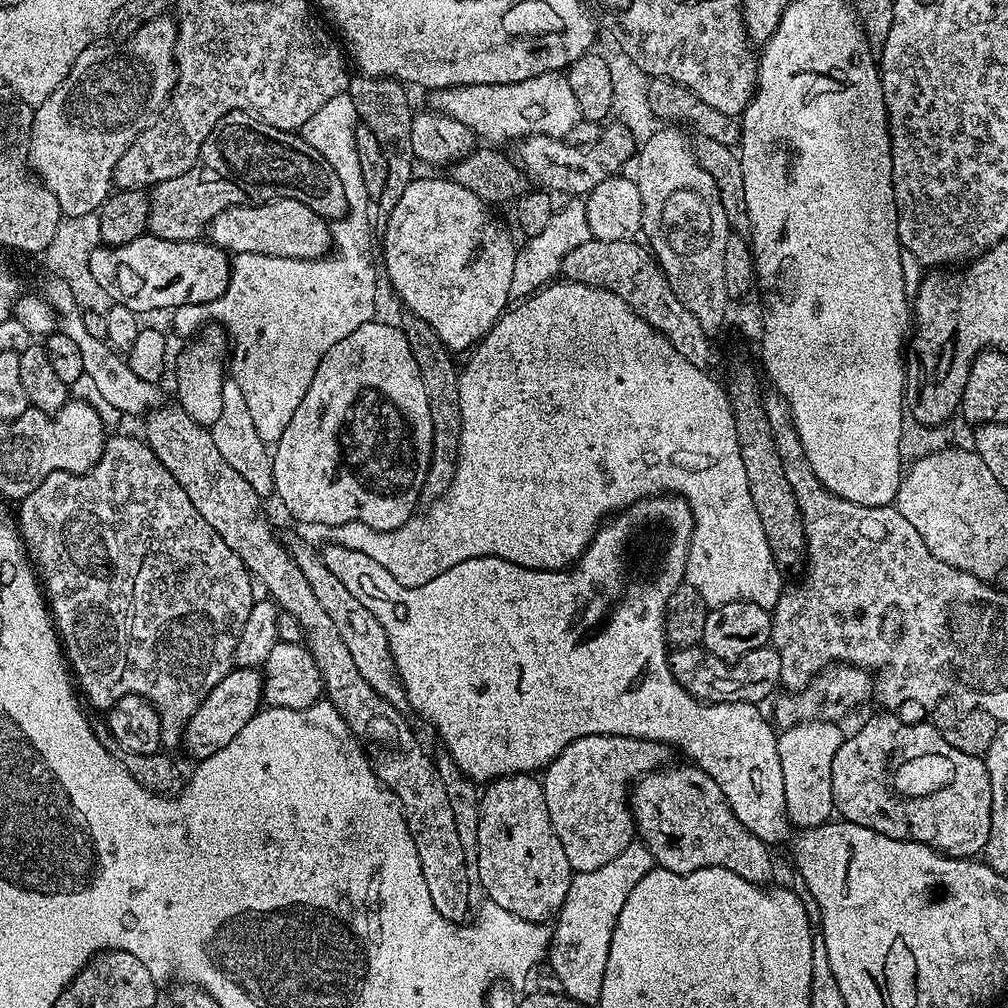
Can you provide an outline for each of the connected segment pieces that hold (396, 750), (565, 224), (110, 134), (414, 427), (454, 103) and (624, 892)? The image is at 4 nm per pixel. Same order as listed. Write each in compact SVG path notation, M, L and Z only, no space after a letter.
M175 403L160 407L153 407L147 413L143 421L143 439L150 450L154 450L156 460L162 462L162 466L174 474L178 486L186 490L186 498L194 502L194 510L198 510L198 514L202 514L202 518L218 530L222 542L226 542L226 546L242 558L255 583L269 592L265 593L277 609L298 618L298 626L302 626L304 631L303 643L310 650L314 662L318 662L327 703L333 704L338 714L342 714L349 733L364 749L376 777L389 792L395 794L400 811L408 819L408 829L412 832L414 846L422 862L422 878L426 878L430 900L434 902L438 914L447 920L463 921L463 916L470 912L467 904L468 882L464 879L466 862L458 830L454 830L450 798L446 798L446 786L442 786L442 778L438 778L436 761L426 748L424 752L415 730L403 716L405 713L386 702L386 698L378 695L370 682L366 682L366 678L358 672L353 655L346 642L342 642L342 634L338 634L338 626L334 626L330 614L326 614L314 590L310 590L310 582L306 582L306 574L302 574L295 555L284 549L271 522L264 517L264 508L260 505L263 504L262 498L254 486L250 486L250 482L246 482L246 478L242 478L242 474L238 474L226 458L222 458L211 431L205 425L194 422L194 418Z
M572 198L566 201L561 209L555 209L550 218L549 225L542 233L529 237L519 247L514 258L514 275L510 278L509 301L523 302L540 291L550 281L553 281L563 269L566 254L583 242L591 239L592 231L586 219L586 210L581 199Z
M166 14L154 18L150 22L143 24L138 31L123 37L123 39L116 43L120 44L104 44L97 42L91 44L86 50L82 50L82 54L78 54L78 58L74 62L70 74L66 74L62 86L58 86L58 90L54 90L54 94L50 94L50 98L46 98L46 102L35 105L32 114L32 137L30 138L30 146L28 147L28 162L34 175L45 184L50 190L50 194L54 194L54 198L58 198L58 206L60 207L61 213L65 216L90 214L103 206L104 201L108 199L114 188L112 182L114 166L118 166L118 158L122 158L122 154L126 154L128 147L135 142L136 136L140 132L143 132L146 125L149 123L150 117L153 115L152 103L154 103L155 100L160 100L160 102L167 101L172 91L176 88L175 19L166 22Z
M373 318L369 324L358 326L354 334L346 334L342 342L330 346L326 350L326 358L318 362L318 370L314 370L314 382L310 382L310 390L306 390L306 398L302 398L302 406L294 410L294 418L290 418L290 426L282 430L282 438L274 446L272 452L272 469L275 476L275 495L280 496L284 508L296 520L304 524L329 524L335 526L346 522L362 522L379 532L392 532L401 528L414 515L414 504L422 497L422 489L428 477L430 449L432 447L432 419L430 418L430 398L426 398L426 386L422 386L422 374L418 370L418 362L414 362L414 354L410 354L410 342L406 342L403 327L383 324L380 318Z
M558 72L538 74L517 84L475 84L461 88L442 88L433 91L431 96L431 107L435 111L458 119L484 142L519 142L525 136L564 138L567 131L582 119L567 75Z
M633 842L618 854L618 858L606 862L606 866L598 866L598 870L578 872L573 875L570 890L567 891L566 902L561 906L552 928L552 942L548 945L547 963L552 963L550 972L562 982L563 995L581 1002L599 1001L602 994L602 978L606 974L606 954L610 954L610 938L614 934L614 926L618 922L618 914L622 914L622 906L626 906L626 898L630 898L630 890L642 882L647 872L653 871L654 861L650 850L644 843Z

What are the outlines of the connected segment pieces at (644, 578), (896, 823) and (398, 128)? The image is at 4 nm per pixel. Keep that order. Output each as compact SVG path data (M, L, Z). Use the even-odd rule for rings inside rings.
M661 494L645 496L644 499L621 508L614 518L600 525L596 537L590 541L588 549L580 553L579 560L567 570L554 572L538 572L534 568L523 568L514 562L506 562L497 556L470 558L466 562L458 562L458 566L450 566L438 578L430 578L425 584L400 584L386 566L378 566L374 558L366 558L358 550L350 550L347 544L333 542L322 548L324 565L382 622L382 630L386 630L386 638L390 642L390 652L396 662L400 680L404 684L404 695L407 707L413 708L420 716L425 716L436 727L440 735L439 743L447 748L456 765L465 776L477 782L491 782L503 776L536 774L547 768L548 763L570 742L587 736L629 736L639 740L657 740L673 749L681 748L687 758L697 768L702 769L710 778L714 778L719 789L726 796L735 817L751 834L769 846L775 846L779 840L788 836L790 821L786 806L786 790L782 782L782 758L780 757L780 741L773 721L768 720L759 712L759 707L750 702L734 702L733 704L706 704L696 700L674 678L670 663L670 645L664 633L664 615L666 602L670 602L670 594L685 583L684 571L686 558L692 541L694 518L687 502L678 494Z
M880 714L884 716L872 716L856 733L849 735L838 754L834 754L834 766L832 767L832 802L835 811L841 817L858 826L866 826L878 834L886 834L895 840L913 840L919 844L925 844L927 848L933 848L935 852L942 852L946 856L957 858L976 858L983 853L986 842L990 838L990 814L992 813L992 791L990 790L990 774L987 763L979 756L962 754L962 750L954 750L938 734L938 730L931 722L924 724L907 724L904 720L899 720L896 714Z
M356 74L349 79L347 95L352 97L356 107L359 123L378 138L378 146L382 146L382 154L386 154L386 187L382 190L378 207L384 214L392 212L394 206L402 198L406 186L414 178L412 167L418 164L411 145L411 122L414 107L408 101L409 89L401 81L378 76Z

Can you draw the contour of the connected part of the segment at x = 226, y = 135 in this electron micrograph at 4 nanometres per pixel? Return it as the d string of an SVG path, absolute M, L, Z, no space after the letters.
M231 112L218 122L218 126L214 126L210 138L206 138L196 165L186 170L186 174L170 178L151 189L148 232L167 240L199 240L207 233L212 220L222 214L222 210L237 208L239 204L263 204L266 200L282 198L310 206L310 210L329 222L341 219L348 210L348 199L342 190L342 182L338 182L338 174L334 174L330 162L326 162L326 158L322 158L314 146L307 144L296 132L271 128L248 112Z

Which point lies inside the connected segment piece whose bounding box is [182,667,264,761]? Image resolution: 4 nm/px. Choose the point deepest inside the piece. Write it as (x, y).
(239, 696)

